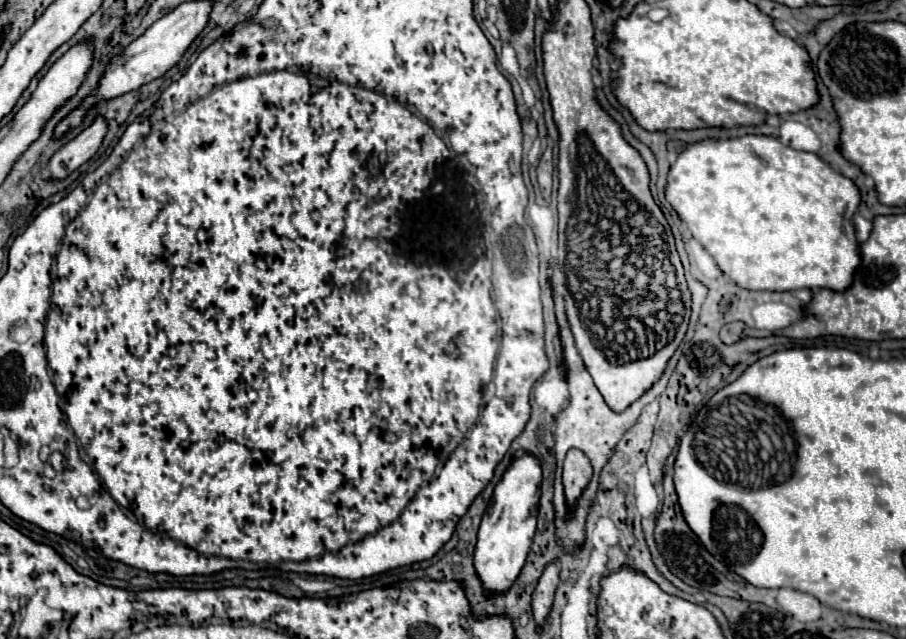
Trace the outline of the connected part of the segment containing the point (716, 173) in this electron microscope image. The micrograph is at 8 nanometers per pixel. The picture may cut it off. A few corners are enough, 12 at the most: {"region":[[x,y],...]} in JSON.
{"region":[[774,136],[704,140],[666,200],[748,290],[844,292],[858,186]]}

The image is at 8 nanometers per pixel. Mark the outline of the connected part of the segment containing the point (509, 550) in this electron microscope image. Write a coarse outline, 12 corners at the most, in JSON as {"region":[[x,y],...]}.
{"region":[[518,456],[494,488],[474,550],[508,590],[536,532],[542,468]]}

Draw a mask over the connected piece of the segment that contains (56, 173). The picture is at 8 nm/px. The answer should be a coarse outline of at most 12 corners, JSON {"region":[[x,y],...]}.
{"region":[[96,116],[86,130],[50,158],[56,180],[90,160],[100,148],[108,120]]}

